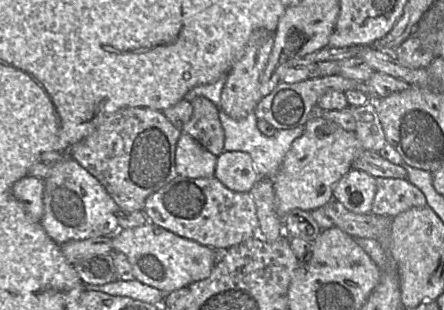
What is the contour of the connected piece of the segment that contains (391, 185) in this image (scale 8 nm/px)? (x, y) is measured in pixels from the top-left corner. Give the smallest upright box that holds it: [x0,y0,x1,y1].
[371,177,427,217]

